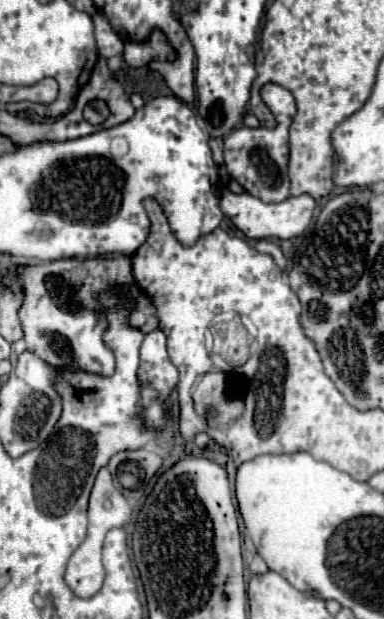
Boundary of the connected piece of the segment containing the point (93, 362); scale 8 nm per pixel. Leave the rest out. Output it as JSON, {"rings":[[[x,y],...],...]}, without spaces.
{"rings":[[[117,255],[117,261],[113,257],[91,257],[91,259],[59,259],[51,263],[39,263],[39,265],[17,265],[19,285],[23,291],[23,305],[19,309],[19,319],[23,325],[23,339],[27,343],[27,349],[47,361],[53,367],[85,367],[87,371],[97,371],[101,375],[111,375],[115,367],[113,353],[103,345],[103,329],[105,329],[105,315],[99,309],[97,293],[105,287],[111,287],[113,283],[125,283],[131,289],[131,295],[135,297],[135,307],[131,313],[131,325],[141,329],[143,333],[149,333],[159,327],[157,311],[151,299],[139,289],[133,277],[131,269],[131,257]]]}

